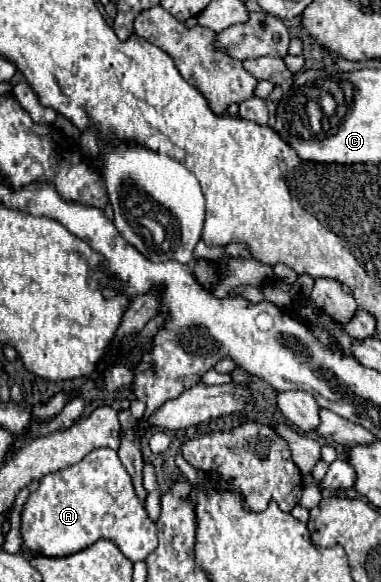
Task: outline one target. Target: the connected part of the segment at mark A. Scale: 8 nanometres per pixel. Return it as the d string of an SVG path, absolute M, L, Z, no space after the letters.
M96 448L78 464L46 474L38 488L30 492L20 532L24 548L30 554L44 556L68 556L92 546L100 538L108 538L128 560L138 562L156 550L158 544L156 524L134 494L132 478L112 448Z

